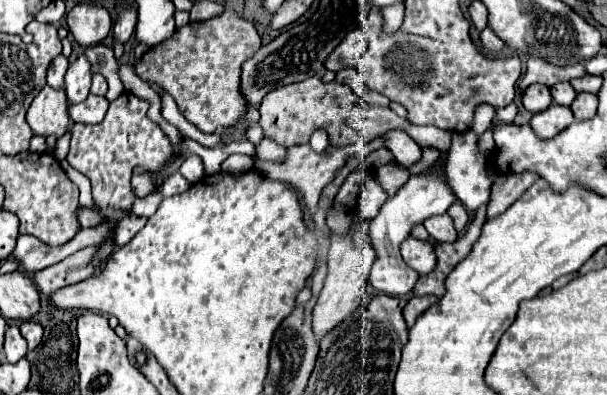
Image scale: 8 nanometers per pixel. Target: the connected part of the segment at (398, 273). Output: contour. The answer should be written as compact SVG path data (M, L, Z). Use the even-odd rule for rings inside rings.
M421 174L421 176L411 176L411 180L383 204L379 214L371 220L371 242L377 252L371 272L371 284L375 290L391 296L403 296L413 290L419 274L403 262L399 254L399 246L411 234L411 228L415 228L419 222L431 216L445 214L453 202L455 196L443 178L437 178L435 174Z

